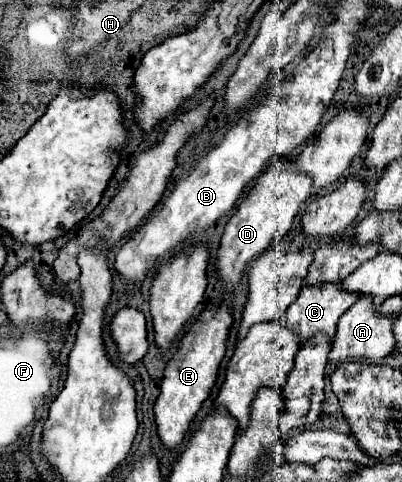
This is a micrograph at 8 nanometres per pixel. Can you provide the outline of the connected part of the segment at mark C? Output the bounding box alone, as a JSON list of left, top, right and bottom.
[286,283,358,341]

